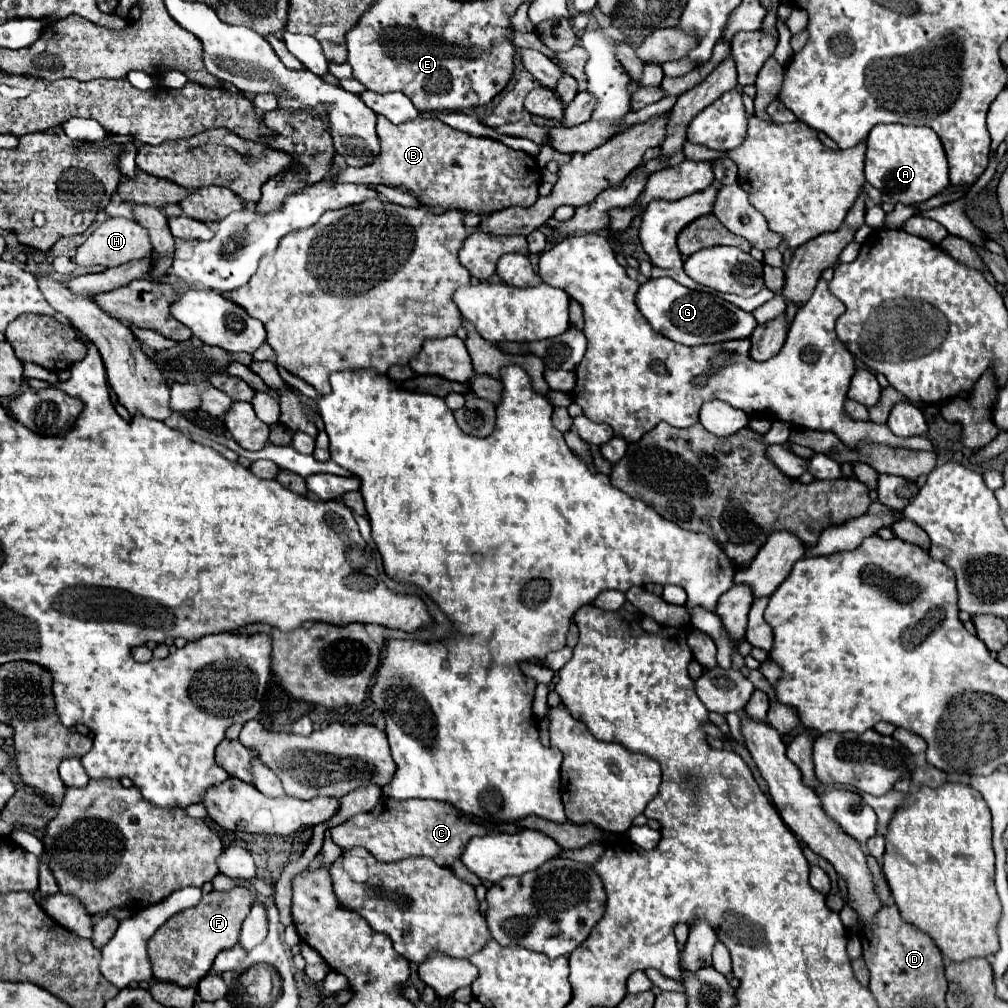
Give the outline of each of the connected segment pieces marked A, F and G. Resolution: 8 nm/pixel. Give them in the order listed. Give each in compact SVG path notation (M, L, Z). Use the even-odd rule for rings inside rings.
M878 124L868 134L866 152L866 180L888 194L894 202L920 204L940 194L950 184L946 152L932 128L904 126L904 124Z
M234 886L224 892L212 890L202 896L198 906L186 908L166 920L148 940L148 958L154 978L178 986L198 984L210 972L216 954L236 946L240 926L248 916L252 902L254 896L244 886Z
M656 278L642 284L636 294L636 304L658 334L684 346L714 344L742 338L746 340L758 326L756 318L750 312L744 312L742 308L722 300L712 292L688 290L672 278Z

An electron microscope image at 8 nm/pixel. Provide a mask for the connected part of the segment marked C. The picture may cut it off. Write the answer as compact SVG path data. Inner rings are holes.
M382 796L382 800L370 812L356 814L348 822L332 828L332 840L342 850L362 846L380 862L426 856L440 866L450 866L454 860L458 860L472 836L486 834L488 830L482 824L466 820L464 814L450 802L394 800L388 796Z

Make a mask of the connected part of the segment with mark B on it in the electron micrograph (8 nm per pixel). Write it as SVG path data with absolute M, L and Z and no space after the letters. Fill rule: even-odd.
M378 116L376 132L380 134L380 158L366 168L344 168L336 176L332 176L330 184L386 184L386 186L404 186L414 196L418 196L420 204L432 208L432 212L446 210L466 210L466 212L496 212L510 206L532 206L538 198L540 186L540 168L536 160L524 152L512 150L502 142L490 138L472 138L468 134L460 134L452 130L448 124L438 118L416 118L402 124L392 124L388 118Z

